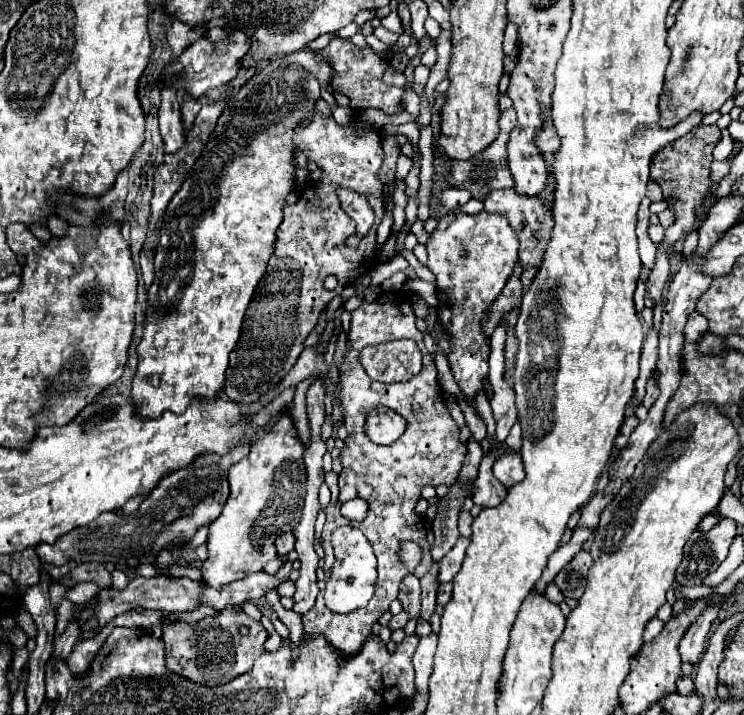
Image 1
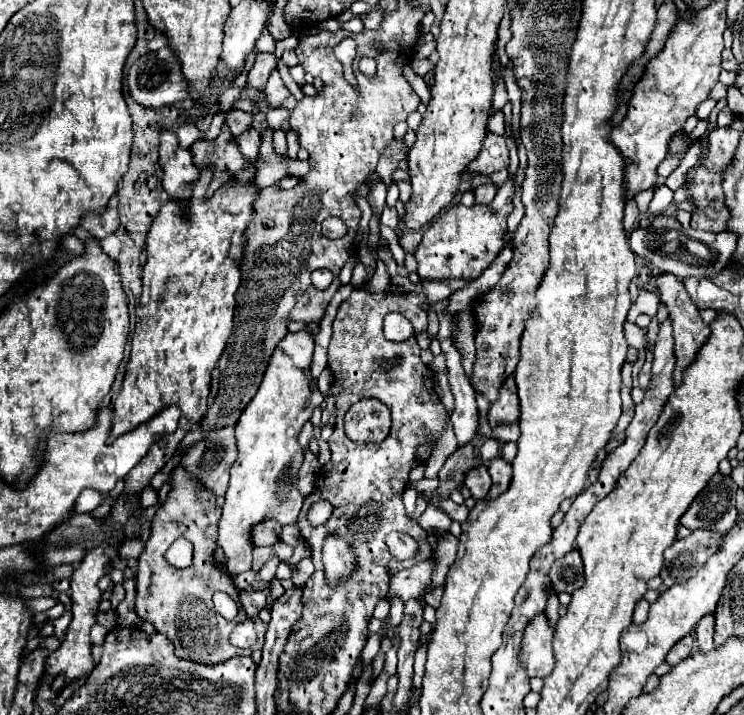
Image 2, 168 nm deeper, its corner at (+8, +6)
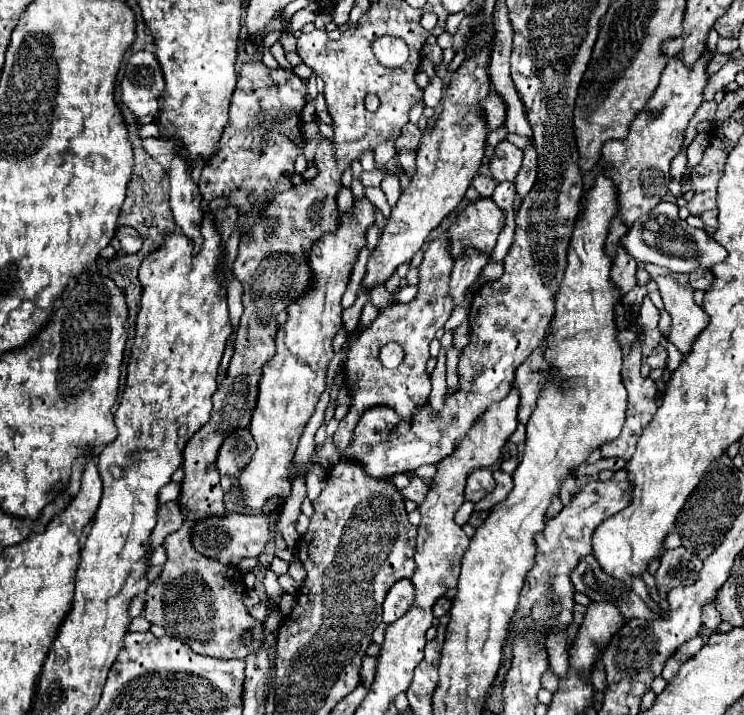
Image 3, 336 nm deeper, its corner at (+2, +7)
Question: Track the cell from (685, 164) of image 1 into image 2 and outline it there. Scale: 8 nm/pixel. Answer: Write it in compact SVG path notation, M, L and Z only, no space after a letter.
M678 132L670 142L670 154L682 154L682 152L686 152L686 146L690 146L690 144L692 142L688 140L688 134Z

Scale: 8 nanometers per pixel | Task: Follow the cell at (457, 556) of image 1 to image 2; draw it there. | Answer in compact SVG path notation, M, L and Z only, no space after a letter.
M432 560L400 570L398 574L394 574L394 578L390 578L390 590L386 594L386 600L390 602L390 598L400 598L402 602L406 602L410 598L422 596L426 586L430 586L432 570L434 570Z

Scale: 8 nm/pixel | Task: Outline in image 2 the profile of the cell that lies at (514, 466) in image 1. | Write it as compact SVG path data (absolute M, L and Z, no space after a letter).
M494 458L490 462L488 470L490 470L490 476L492 476L492 488L490 488L488 500L494 500L494 498L498 498L510 486L512 466L504 458Z

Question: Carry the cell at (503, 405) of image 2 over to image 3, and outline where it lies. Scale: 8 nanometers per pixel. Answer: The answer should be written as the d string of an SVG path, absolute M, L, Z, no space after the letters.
M536 349L536 353L532 353L532 357L528 357L528 361L524 361L524 365L516 369L514 389L520 393L520 407L518 407L520 423L526 423L530 413L536 409L540 383L544 381L544 375L540 373L540 369L548 367L548 363L544 363L542 353L544 349Z

